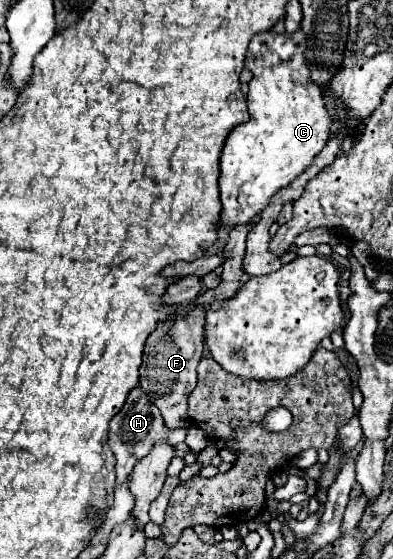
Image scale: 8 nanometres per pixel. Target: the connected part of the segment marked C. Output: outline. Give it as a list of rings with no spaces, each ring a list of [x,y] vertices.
[[[265,31],[251,39],[247,49],[245,67],[251,71],[253,79],[249,81],[249,121],[241,123],[239,127],[231,129],[225,139],[220,157],[220,176],[218,180],[220,200],[223,203],[221,225],[239,225],[249,223],[257,213],[267,207],[271,197],[287,187],[297,175],[301,175],[307,165],[313,163],[315,155],[325,147],[329,135],[327,127],[331,125],[331,117],[327,115],[321,87],[309,75],[309,59],[305,57],[307,49],[307,35],[301,31],[295,33],[275,33]]]

